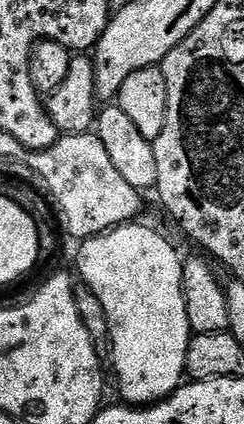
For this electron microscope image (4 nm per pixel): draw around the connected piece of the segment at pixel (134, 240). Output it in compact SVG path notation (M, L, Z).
M136 221L125 223L123 227L83 240L79 244L80 256L76 259L76 267L84 278L81 279L83 286L89 287L94 297L102 301L102 309L106 309L112 338L110 366L116 370L116 379L120 382L120 395L125 399L121 400L128 405L159 403L182 386L186 379L186 349L194 334L184 300L182 255L176 252L175 245L166 236L159 235L152 227L140 225Z

